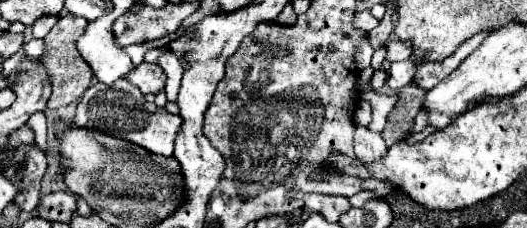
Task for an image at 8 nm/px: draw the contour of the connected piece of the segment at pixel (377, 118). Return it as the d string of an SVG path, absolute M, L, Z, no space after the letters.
M367 91L363 95L365 101L369 101L371 109L373 109L373 121L369 125L371 131L379 131L383 133L385 129L385 123L387 123L387 115L391 113L395 101L397 101L397 95L383 95L383 93L375 93L375 91Z

